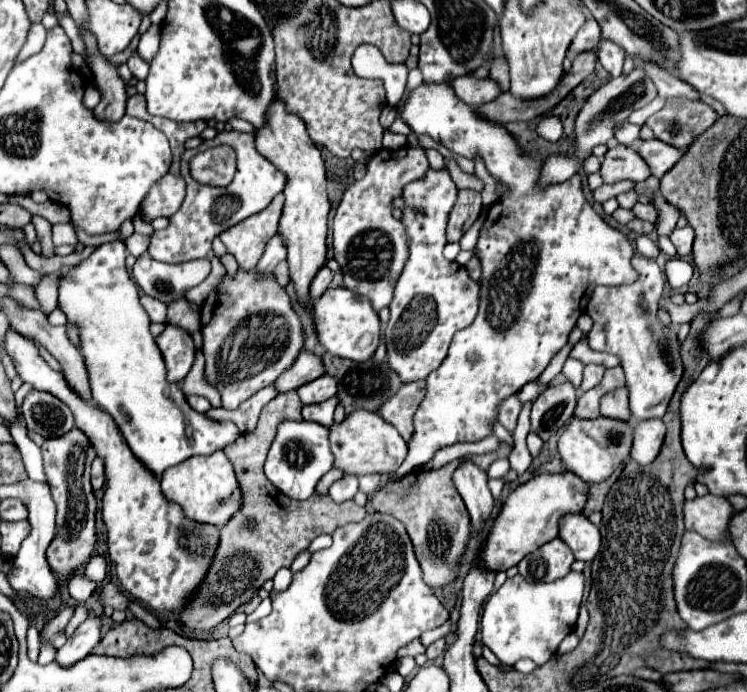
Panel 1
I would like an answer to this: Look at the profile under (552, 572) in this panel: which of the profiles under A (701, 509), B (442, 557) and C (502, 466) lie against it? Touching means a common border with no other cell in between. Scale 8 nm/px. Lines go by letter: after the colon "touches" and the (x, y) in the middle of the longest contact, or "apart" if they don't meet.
A: apart
B: apart
C: apart

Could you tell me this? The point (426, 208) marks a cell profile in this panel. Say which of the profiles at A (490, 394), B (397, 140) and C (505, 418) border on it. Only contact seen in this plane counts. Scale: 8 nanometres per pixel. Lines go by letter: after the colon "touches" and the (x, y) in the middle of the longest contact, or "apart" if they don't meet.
A: touches (456, 333)
B: apart
C: apart

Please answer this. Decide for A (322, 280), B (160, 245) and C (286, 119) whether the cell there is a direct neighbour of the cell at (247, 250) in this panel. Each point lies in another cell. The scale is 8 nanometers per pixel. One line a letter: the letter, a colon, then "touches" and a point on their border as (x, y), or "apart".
A: apart
B: touches (250, 215)
C: touches (281, 212)

